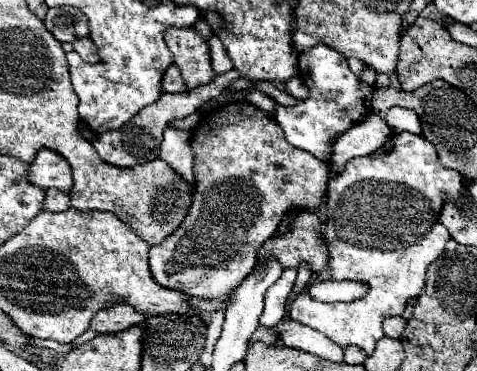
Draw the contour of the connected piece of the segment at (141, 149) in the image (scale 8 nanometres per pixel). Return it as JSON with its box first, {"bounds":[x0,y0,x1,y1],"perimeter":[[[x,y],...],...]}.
{"bounds":[92,69,238,167],"perimeter":[[[232,69],[224,75],[218,75],[214,81],[206,83],[206,85],[200,85],[196,89],[190,89],[190,91],[184,91],[184,93],[164,93],[156,103],[140,109],[128,123],[124,123],[120,129],[114,129],[114,131],[106,131],[102,135],[98,135],[92,145],[94,149],[98,151],[98,155],[106,161],[106,163],[112,163],[116,167],[134,167],[138,163],[148,163],[152,159],[158,157],[158,149],[160,149],[160,141],[162,141],[162,133],[166,129],[166,123],[170,119],[176,119],[176,117],[188,117],[192,115],[194,111],[198,111],[198,107],[208,101],[208,99],[214,99],[214,97],[220,97],[222,91],[228,87],[228,83],[232,79],[238,79],[238,73]]]}

